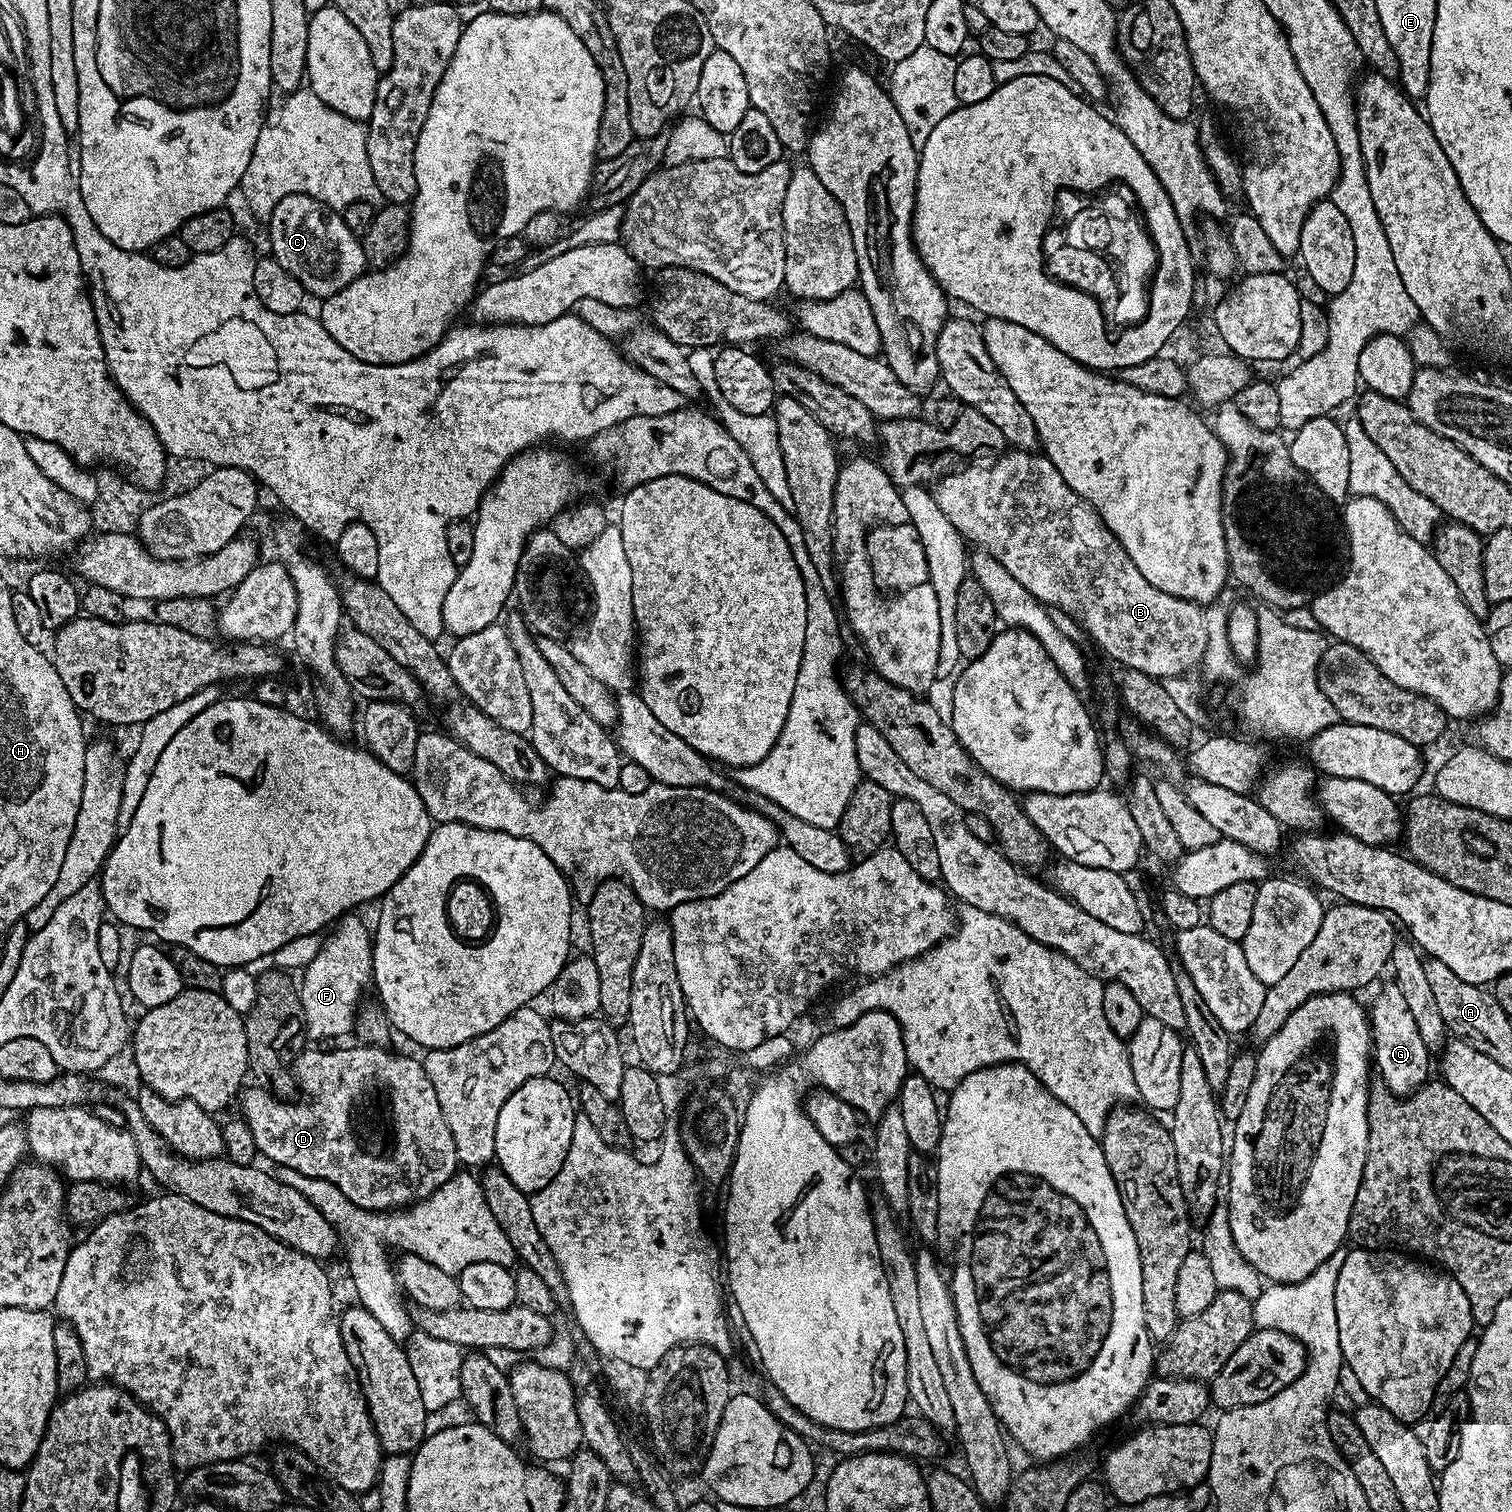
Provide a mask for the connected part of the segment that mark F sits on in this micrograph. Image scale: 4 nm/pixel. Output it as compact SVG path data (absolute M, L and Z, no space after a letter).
M356 914L341 916L323 937L318 954L303 969L304 981L298 984L304 1011L304 1030L309 1041L315 1042L331 1035L344 1038L347 1032L353 1031L356 1014L362 1004L360 995L367 988L369 991L372 984L373 943L374 936L369 925L367 928Z

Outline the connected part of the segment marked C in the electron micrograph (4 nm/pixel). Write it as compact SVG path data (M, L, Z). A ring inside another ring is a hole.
M290 194L274 206L271 216L266 221L268 240L272 243L270 255L298 282L302 282L309 297L327 298L338 294L350 282L354 282L366 271L361 237L356 236L346 226L339 211L327 208L322 202L302 194Z

